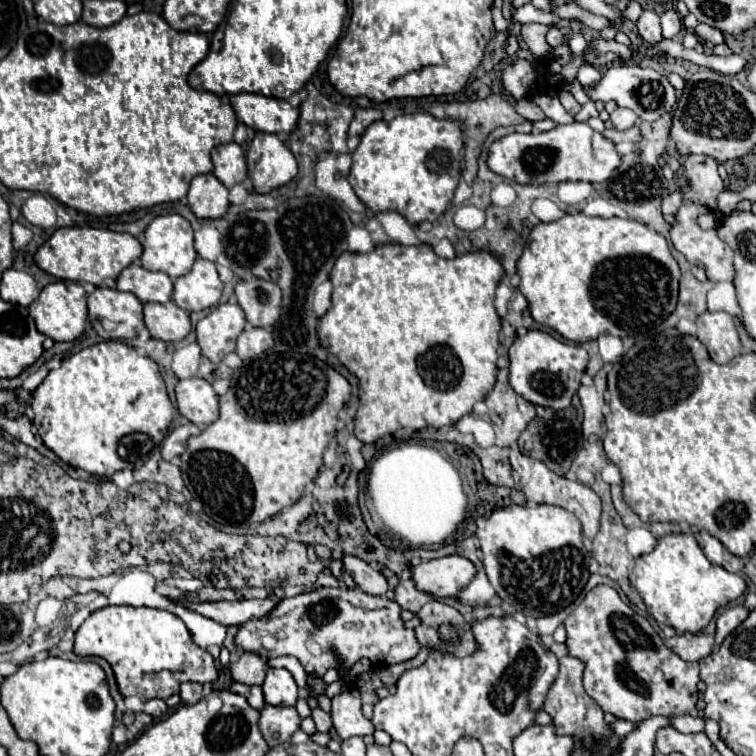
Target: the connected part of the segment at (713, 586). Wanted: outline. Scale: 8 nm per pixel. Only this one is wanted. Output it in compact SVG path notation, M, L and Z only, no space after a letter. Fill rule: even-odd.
M654 522L654 523L672 523L674 529L672 533L664 537L656 537L654 551L648 555L642 555L634 561L632 567L632 585L636 587L638 595L646 603L648 613L664 625L674 627L678 633L698 633L702 631L714 613L728 605L730 601L738 599L746 583L740 575L728 573L720 565L712 565L694 535L690 532L691 527L686 522ZM684 524L684 525L683 525Z

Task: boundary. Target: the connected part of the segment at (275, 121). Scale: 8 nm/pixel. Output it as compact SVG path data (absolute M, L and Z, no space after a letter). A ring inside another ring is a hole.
M256 93L230 95L230 105L240 123L264 133L290 133L298 121L298 109L284 99L264 97Z

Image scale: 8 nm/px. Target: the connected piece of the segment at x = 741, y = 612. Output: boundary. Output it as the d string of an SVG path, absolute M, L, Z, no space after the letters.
M736 605L736 607L730 607L726 611L720 613L718 621L716 621L716 641L714 641L714 651L722 645L722 641L748 617L748 609L742 607L742 605Z

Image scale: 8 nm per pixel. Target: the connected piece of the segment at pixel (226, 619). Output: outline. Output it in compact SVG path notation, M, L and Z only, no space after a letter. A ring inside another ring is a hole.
M236 599L236 601L216 601L216 603L188 603L180 601L184 607L214 619L220 625L236 625L240 627L242 623L250 619L260 619L266 617L276 605L278 599Z

